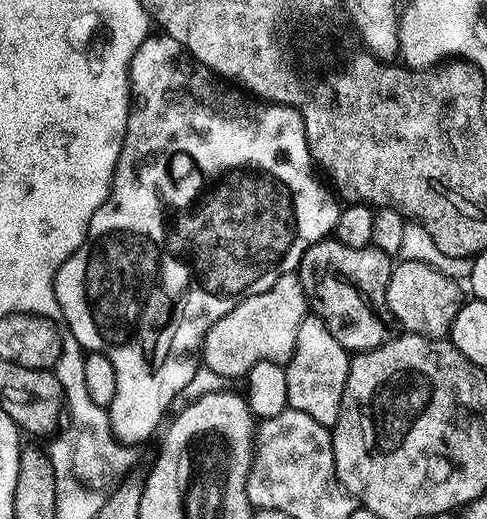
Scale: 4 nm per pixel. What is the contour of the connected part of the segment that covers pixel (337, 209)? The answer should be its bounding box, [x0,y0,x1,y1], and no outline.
[56,34,342,442]

